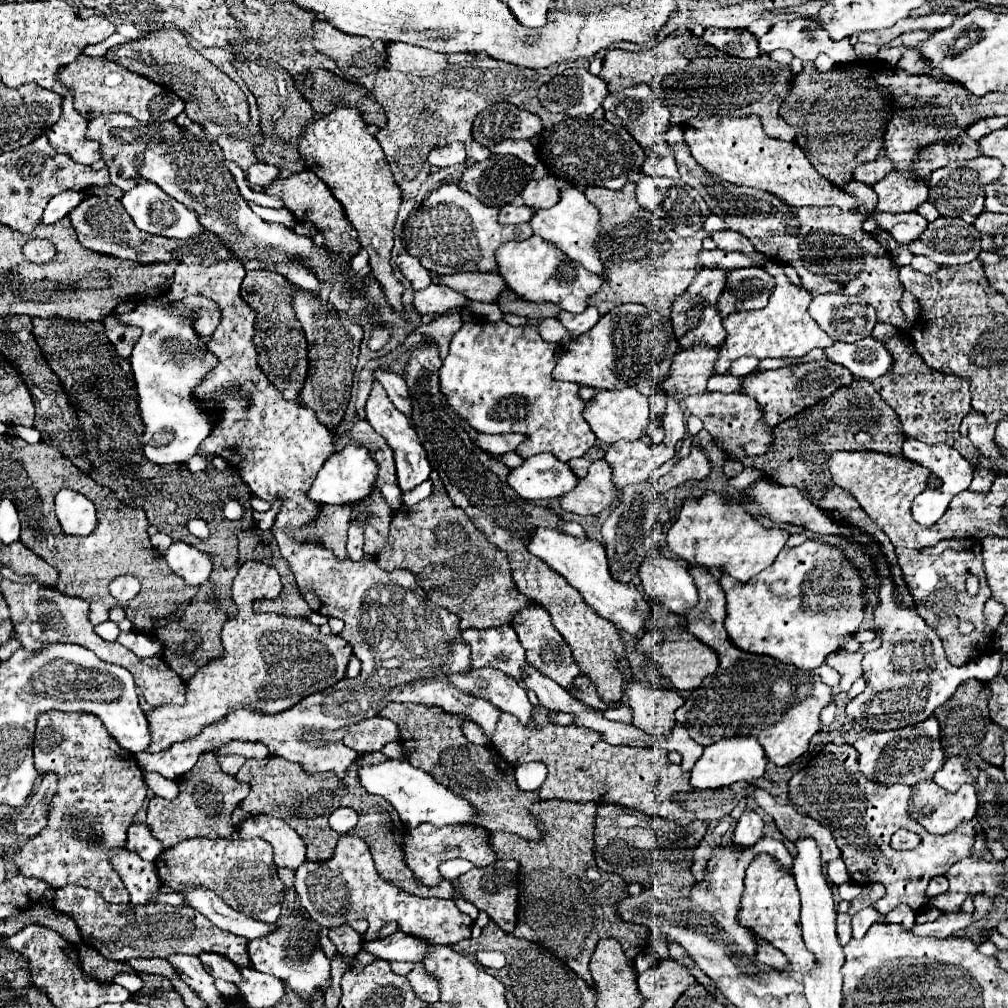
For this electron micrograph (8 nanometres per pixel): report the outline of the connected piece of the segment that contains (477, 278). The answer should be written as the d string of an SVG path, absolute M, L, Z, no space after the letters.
M457 272L437 276L433 278L433 282L455 290L469 300L479 302L495 302L495 294L499 294L499 290L505 290L505 282L499 278L499 274L483 274L483 272Z

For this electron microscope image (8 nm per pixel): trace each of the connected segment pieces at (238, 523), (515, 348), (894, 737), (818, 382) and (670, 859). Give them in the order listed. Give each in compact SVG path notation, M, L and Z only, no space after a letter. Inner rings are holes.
M33 318L33 336L35 336L43 356L47 358L49 366L55 370L55 374L63 382L63 386L79 414L79 422L81 422L81 426L85 430L85 438L87 438L87 458L93 464L91 478L97 484L111 488L115 492L117 500L121 500L121 504L143 508L149 522L153 526L157 526L159 532L165 532L167 536L171 536L173 542L181 540L181 542L193 544L199 550L203 550L205 554L209 554L211 562L213 562L211 582L223 598L231 598L231 582L241 568L239 554L237 554L237 532L251 530L255 526L253 510L249 504L253 494L251 494L251 490L247 490L247 486L243 486L239 472L235 472L231 466L227 466L225 470L209 468L207 472L191 474L185 464L159 466L159 464L153 464L147 458L143 458L143 444L141 444L143 422L139 422L139 414L137 414L137 406L135 406L135 386L133 386L131 366L129 366L129 360L119 358L115 354L115 348L111 346L111 342L107 342L107 336L103 332L103 322L75 322L75 320L67 320L67 318L45 318L45 320ZM227 500L237 500L245 508L245 514L239 520L227 520L223 516L223 504ZM193 518L201 518L207 522L209 532L211 532L209 538L201 540L201 538L191 536L191 532L187 530L187 522Z
M471 322L463 324L461 330L451 340L449 356L439 368L439 386L445 402L451 410L455 410L473 430L487 434L503 434L503 432L519 432L525 436L525 442L515 450L521 458L531 458L539 452L549 452L561 462L569 462L571 458L583 456L593 444L595 436L591 428L583 420L581 412L585 402L577 396L579 384L573 382L557 382L551 378L551 372L559 360L561 346L545 342L535 326L511 326L507 322Z
M931 716L921 724L907 726L903 730L891 732L867 732L859 738L853 748L857 750L859 770L871 782L879 782L883 786L891 784L907 784L913 786L923 778L933 778L933 774L943 766L945 754L939 740L939 724Z
M813 360L799 366L785 366L779 370L763 370L763 372L753 372L749 376L743 376L741 392L757 400L757 404L763 410L763 422L767 422L767 426L773 428L779 422L795 416L799 410L813 406L815 402L819 402L819 398L827 398L839 386L847 386L847 382L851 380L853 374L849 370L843 370L841 366L835 366L833 362L827 360Z
M599 804L595 816L595 862L601 870L619 874L627 884L639 882L641 886L671 884L677 888L691 888L695 878L691 874L693 850L699 846L707 832L705 822L693 822L685 828L673 832L675 838L667 834L667 820L647 818L635 814L635 810L623 810L621 806Z

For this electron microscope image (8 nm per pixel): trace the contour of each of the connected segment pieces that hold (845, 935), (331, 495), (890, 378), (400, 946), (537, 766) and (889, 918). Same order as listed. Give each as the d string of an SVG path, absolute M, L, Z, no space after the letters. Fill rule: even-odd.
M837 914L837 936L841 944L851 940L851 914Z
M349 444L341 452L333 452L327 458L327 462L319 470L313 486L309 488L307 498L311 502L317 502L317 504L353 504L353 502L359 502L373 490L375 474L377 474L377 466L375 466L371 454L367 454L367 450L363 450L363 446Z
M877 322L871 336L887 346L887 350L893 356L893 366L891 370L873 380L875 390L879 396L897 412L905 436L937 444L945 442L957 450L975 450L969 442L969 438L959 434L959 424L967 416L967 410L971 410L971 392L969 392L969 382L957 376L947 376L939 370L929 368L923 358L917 354L911 334L905 330L899 330L895 326L887 326Z
M397 932L389 938L375 938L375 940L361 940L361 948L369 954L373 954L379 960L401 960L401 962L421 962L423 954L431 948L425 940L407 936L403 932Z
M529 762L515 768L515 784L521 790L537 790L547 776L547 768L541 762Z
M897 906L895 910L891 910L885 918L885 922L897 922L897 924L903 924L905 930L911 930L915 926L915 912L907 906Z

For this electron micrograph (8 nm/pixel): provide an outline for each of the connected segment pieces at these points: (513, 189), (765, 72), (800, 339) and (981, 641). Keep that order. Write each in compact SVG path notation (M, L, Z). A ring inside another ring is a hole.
M495 154L483 162L475 162L473 166L469 166L459 180L459 188L475 196L485 206L503 206L511 204L519 196L519 190L523 190L523 186L531 178L533 178L533 168L527 166L525 162L519 162L519 158Z
M691 32L671 34L657 46L643 52L607 50L603 58L603 68L599 78L607 84L609 92L619 92L641 82L649 84L671 110L671 124L685 124L697 116L759 116L767 132L781 140L793 140L795 130L777 114L781 102L785 100L787 88L791 86L789 68L773 62L769 56L759 56L753 60L731 58L713 46L707 46L701 38ZM739 88L743 94L739 94Z
M775 260L765 262L763 266L767 274L775 278L775 288L771 292L769 304L761 310L751 312L735 312L723 318L723 328L727 330L727 338L719 348L719 360L715 364L715 370L727 370L729 364L743 354L755 354L759 360L763 358L793 358L793 356L805 356L813 348L827 348L831 346L831 338L817 326L817 322L807 314L807 306L811 302L811 294L793 282L783 274L783 264L777 264Z
M963 538L963 540L943 540L931 548L911 550L911 548L897 548L897 562L903 570L903 578L909 586L909 592L915 600L917 614L935 630L941 638L947 658L955 666L967 664L971 656L971 646L977 650L975 656L993 652L993 640L983 634L983 606L991 598L991 590L987 590L985 570L983 570L983 556L981 556L981 542L977 538ZM975 574L979 578L979 592L977 596L969 596L965 588L967 576ZM959 622L973 622L975 630L971 634L959 632Z

